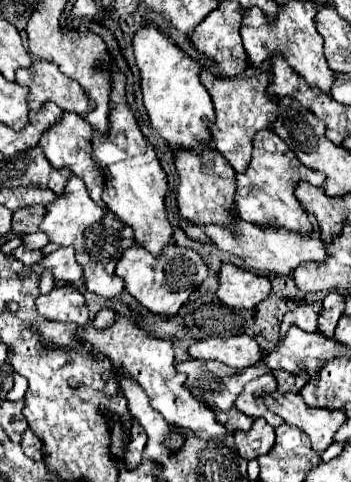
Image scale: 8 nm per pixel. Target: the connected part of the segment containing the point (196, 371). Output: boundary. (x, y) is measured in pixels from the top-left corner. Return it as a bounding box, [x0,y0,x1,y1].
[176,359,268,411]

